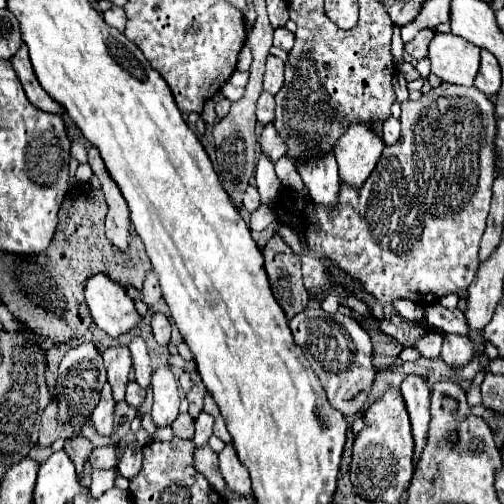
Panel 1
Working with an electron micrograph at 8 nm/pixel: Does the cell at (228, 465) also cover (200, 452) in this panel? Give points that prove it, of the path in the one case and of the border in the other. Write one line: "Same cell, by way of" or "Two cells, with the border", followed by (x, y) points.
Two cells, with the border (218, 454), (219, 471), (223, 476), (224, 482), (227, 484), (227, 489), (230, 489), (233, 493), (240, 495), (240, 498)

